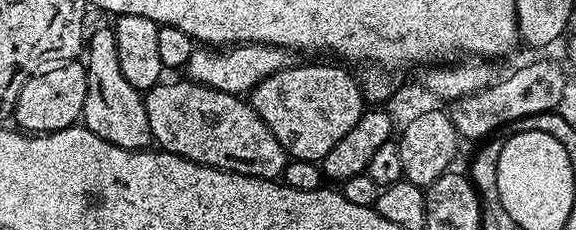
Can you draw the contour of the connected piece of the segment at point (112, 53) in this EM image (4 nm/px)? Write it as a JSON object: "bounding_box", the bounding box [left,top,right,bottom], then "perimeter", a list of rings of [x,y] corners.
{"bounding_box":[81,25,154,150],"perimeter":[[[106,25],[106,27],[98,27],[93,31],[94,28],[88,35],[90,63],[85,64],[88,93],[84,97],[81,122],[89,131],[96,133],[96,137],[100,137],[120,149],[147,150],[154,143],[154,138],[148,125],[146,101],[143,92],[128,85],[128,81],[124,81],[124,73],[120,73],[114,28]]]}

